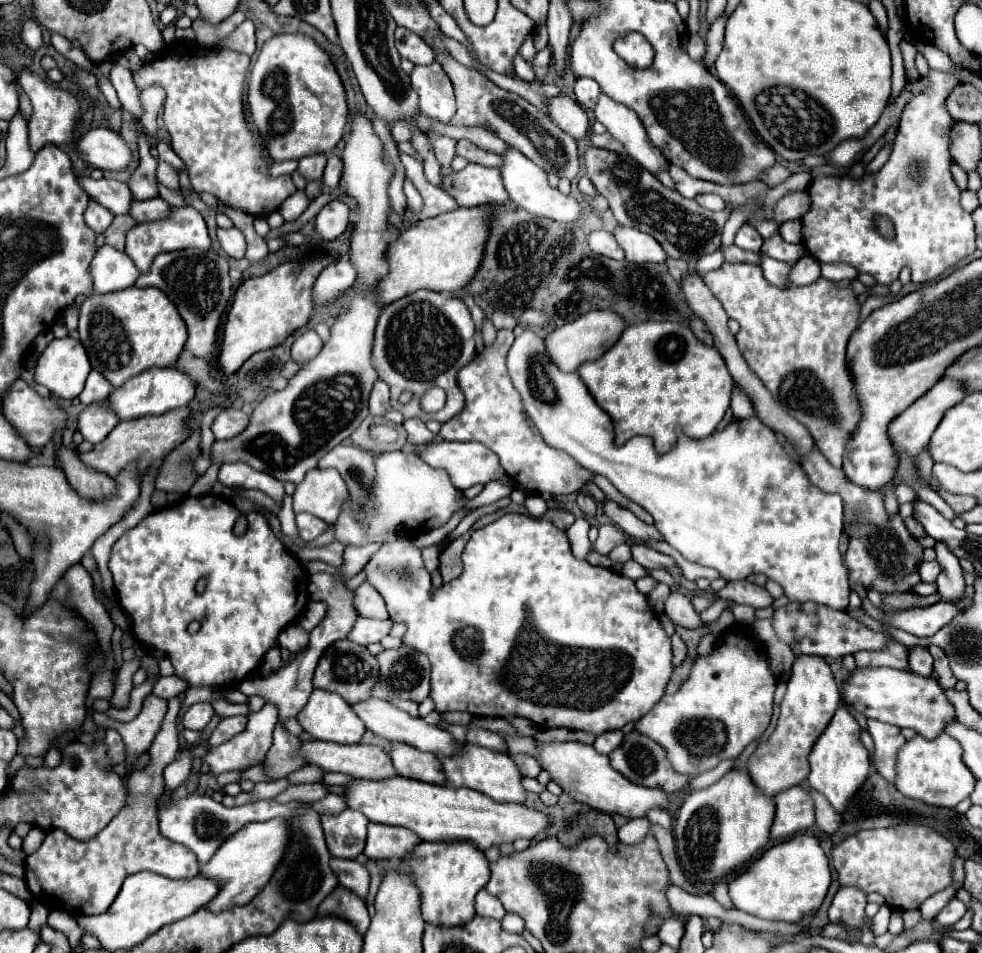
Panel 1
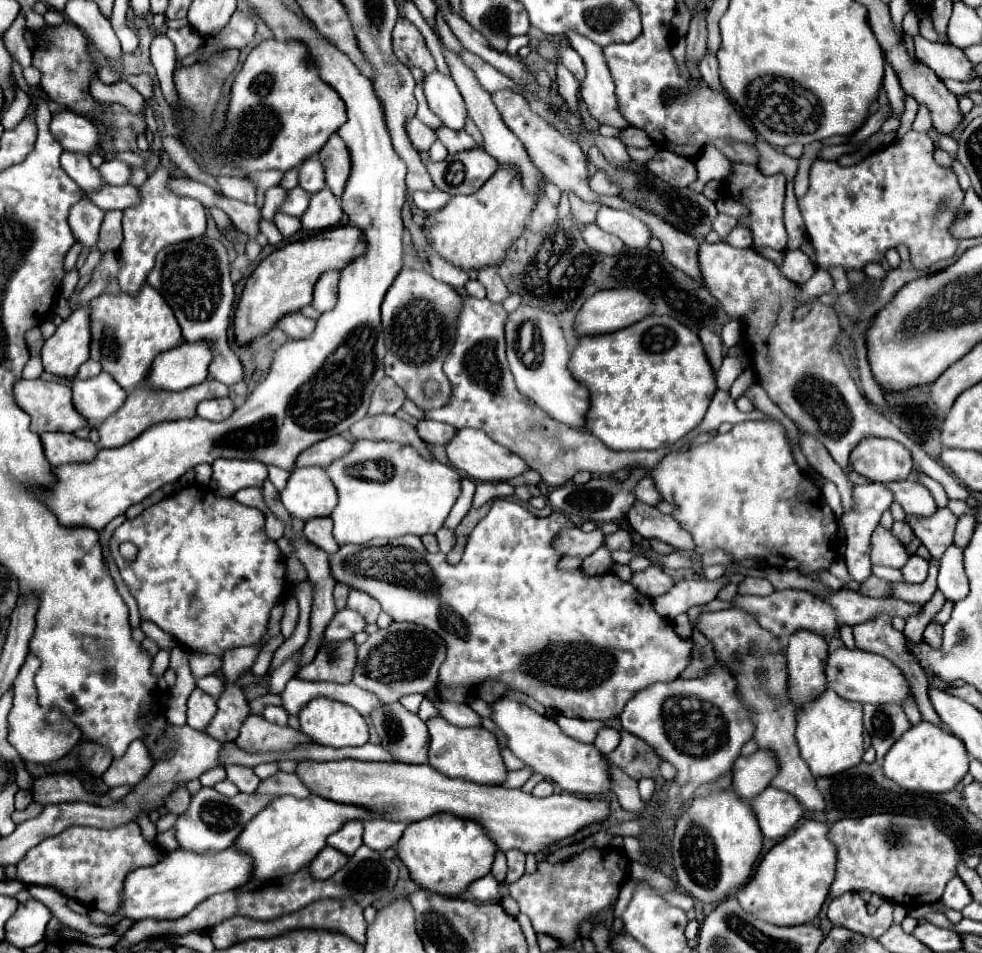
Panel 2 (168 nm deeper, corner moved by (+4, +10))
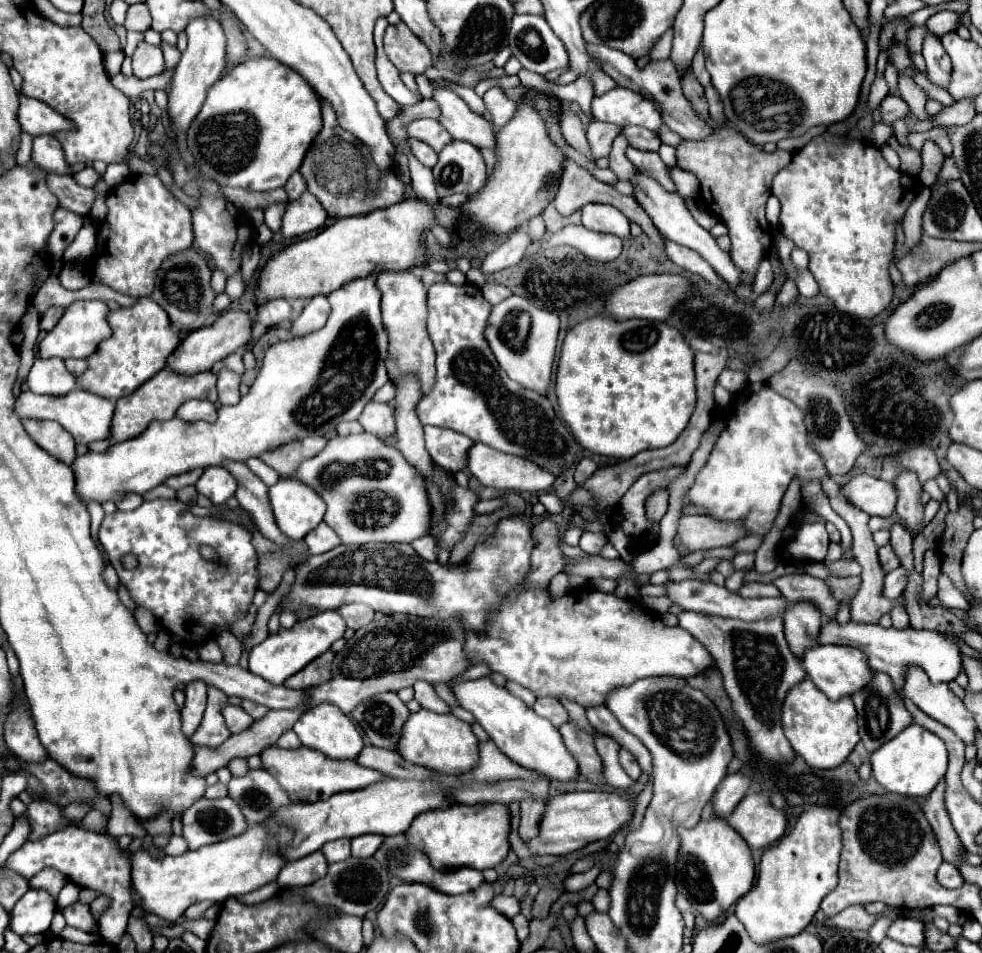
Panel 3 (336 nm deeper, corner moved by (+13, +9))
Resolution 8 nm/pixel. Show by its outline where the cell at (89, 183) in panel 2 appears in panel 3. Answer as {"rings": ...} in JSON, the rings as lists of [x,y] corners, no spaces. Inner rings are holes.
{"rings":[[[34,137],[34,147],[32,147],[32,159],[44,167],[48,173],[56,175],[74,175],[72,167],[68,165],[64,157],[62,145],[54,137]]]}

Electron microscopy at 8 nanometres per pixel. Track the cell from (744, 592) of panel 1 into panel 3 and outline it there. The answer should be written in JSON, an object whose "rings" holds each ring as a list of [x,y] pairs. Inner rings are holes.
{"rings":[[[744,583],[740,587],[738,595],[750,597],[750,599],[754,599],[754,597],[778,597],[780,591],[772,583]]]}

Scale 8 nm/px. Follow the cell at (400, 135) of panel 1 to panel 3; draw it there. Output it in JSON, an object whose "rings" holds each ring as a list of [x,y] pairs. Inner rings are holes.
{"rings":[[[408,139],[410,143],[410,149],[412,149],[412,155],[424,163],[426,167],[432,167],[436,161],[438,161],[438,155],[434,153],[434,149],[430,145],[426,145],[424,141],[418,141],[418,139]]]}

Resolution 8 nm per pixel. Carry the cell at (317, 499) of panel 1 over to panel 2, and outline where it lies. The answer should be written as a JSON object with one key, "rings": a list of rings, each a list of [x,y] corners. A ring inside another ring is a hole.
{"rings":[[[319,466],[299,468],[299,470],[291,472],[285,490],[281,490],[281,502],[289,510],[291,516],[307,522],[311,518],[331,516],[333,508],[337,506],[337,492],[335,492],[333,482],[329,480],[329,476],[327,476],[327,472],[323,468],[319,468]]]}

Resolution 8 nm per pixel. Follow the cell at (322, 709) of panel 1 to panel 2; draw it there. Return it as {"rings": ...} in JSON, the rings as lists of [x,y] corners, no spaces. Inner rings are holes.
{"rings":[[[329,698],[309,702],[299,714],[299,724],[301,732],[321,746],[363,746],[369,740],[369,730],[363,716],[347,704],[333,702]]]}

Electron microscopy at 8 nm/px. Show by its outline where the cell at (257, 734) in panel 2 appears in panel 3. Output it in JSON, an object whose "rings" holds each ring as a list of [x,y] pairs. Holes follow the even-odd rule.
{"rings":[[[226,705],[224,707],[224,719],[226,719],[226,725],[232,733],[242,733],[244,729],[252,727],[254,725],[254,719],[242,709],[242,707],[234,707],[234,705]]]}

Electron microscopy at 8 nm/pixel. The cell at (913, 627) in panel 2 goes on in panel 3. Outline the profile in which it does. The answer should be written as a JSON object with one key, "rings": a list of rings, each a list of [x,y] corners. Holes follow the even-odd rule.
{"rings":[[[894,607],[890,611],[890,617],[892,617],[892,623],[896,629],[908,629],[910,627],[910,621],[908,621],[908,613],[904,607]]]}

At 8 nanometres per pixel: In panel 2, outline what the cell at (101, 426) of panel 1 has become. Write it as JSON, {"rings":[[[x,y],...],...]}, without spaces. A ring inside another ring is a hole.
{"rings":[[[101,372],[95,378],[81,380],[77,374],[67,376],[73,390],[75,408],[97,428],[107,416],[111,416],[127,398],[127,392],[107,374]]]}

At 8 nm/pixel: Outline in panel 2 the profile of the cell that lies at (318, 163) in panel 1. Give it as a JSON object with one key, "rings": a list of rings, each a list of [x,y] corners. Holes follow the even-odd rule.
{"rings":[[[317,156],[305,160],[301,166],[299,166],[299,186],[309,192],[309,194],[315,194],[319,190],[325,188],[325,178],[323,178],[323,166],[319,162]]]}

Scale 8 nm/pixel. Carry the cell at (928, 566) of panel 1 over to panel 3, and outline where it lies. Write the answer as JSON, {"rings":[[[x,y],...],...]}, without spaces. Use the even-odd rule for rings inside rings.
{"rings":[[[902,567],[890,571],[886,575],[886,581],[884,581],[884,595],[888,599],[896,599],[904,593],[906,589],[906,583],[908,583],[908,571],[904,571]]]}

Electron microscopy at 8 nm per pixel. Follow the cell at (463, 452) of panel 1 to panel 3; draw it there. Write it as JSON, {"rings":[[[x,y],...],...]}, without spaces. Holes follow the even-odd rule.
{"rings":[[[474,443],[468,453],[466,453],[466,463],[468,471],[486,487],[494,487],[500,491],[518,491],[518,493],[538,493],[538,491],[548,491],[554,483],[554,475],[548,473],[546,469],[540,469],[536,463],[526,461],[524,457],[516,457],[510,453],[496,451],[484,443]]]}

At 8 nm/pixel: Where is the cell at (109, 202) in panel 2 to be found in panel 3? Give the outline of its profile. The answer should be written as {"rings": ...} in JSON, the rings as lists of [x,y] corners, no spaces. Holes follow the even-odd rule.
{"rings":[[[48,175],[48,187],[52,189],[52,193],[58,197],[60,207],[70,209],[74,213],[80,213],[84,217],[90,215],[92,211],[92,203],[96,199],[96,191],[90,187],[82,187],[76,185],[76,181],[68,175],[68,177],[54,177]]]}

